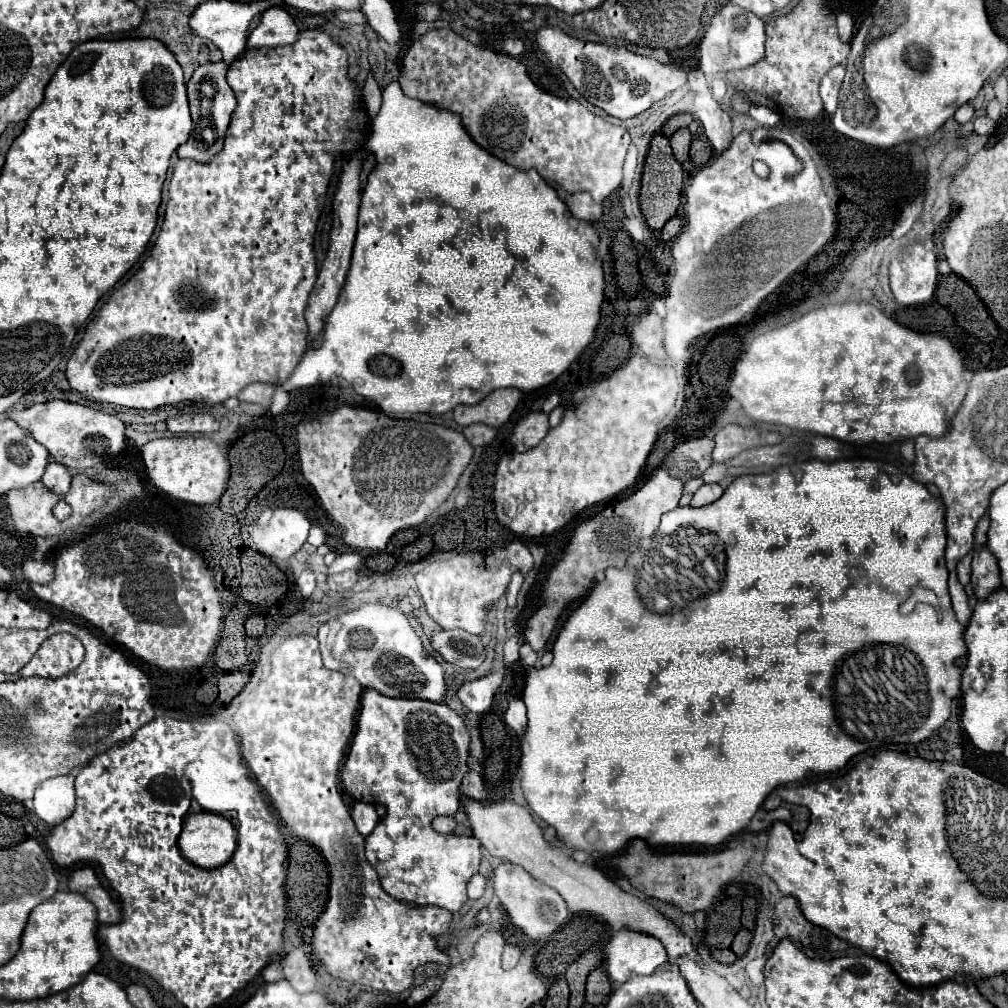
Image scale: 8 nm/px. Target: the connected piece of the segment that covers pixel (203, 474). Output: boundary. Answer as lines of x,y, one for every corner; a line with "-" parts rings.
174,436
150,440
142,446
142,458
150,482
176,500
190,504
214,504
226,490
230,462
226,452
206,436

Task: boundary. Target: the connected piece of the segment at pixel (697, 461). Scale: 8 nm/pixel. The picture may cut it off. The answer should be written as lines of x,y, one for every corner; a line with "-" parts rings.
694,438
680,442
664,460
670,476
686,482
692,476
702,476
702,472
712,464
710,452
714,448
714,440
710,438

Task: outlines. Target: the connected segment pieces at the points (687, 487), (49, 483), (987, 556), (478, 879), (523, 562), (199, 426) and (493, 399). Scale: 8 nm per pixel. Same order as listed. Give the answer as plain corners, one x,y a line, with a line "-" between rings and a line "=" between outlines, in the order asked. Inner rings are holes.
692,478
690,482
686,482
686,484
684,484
684,494
682,494
682,498
680,498
680,506
688,506
692,494
694,494
702,484
704,484
702,478
=
50,462
50,466
46,466
42,476
42,484
60,496
64,496
68,492
70,480
72,480
72,474
68,472
66,466
62,466
58,462
=
986,548
974,552
970,584
980,600
988,598
992,592
1000,588
1000,568
996,564
996,558
=
474,874
468,882
468,898
480,898
486,888
486,878
482,874
=
514,540
486,554
462,552
462,554
452,554
450,558
434,560
422,572
418,572
416,584
422,602
426,606
426,612
444,630
462,628
470,634
482,634
486,624
486,612
504,594
510,576
516,570
522,570
522,574
526,574
530,568
532,568
532,554
520,540
-
506,558
514,558
514,560
506,560
=
184,414
178,418
168,418
166,426
174,434
210,434
218,430
218,422
210,414
=
514,388
494,390
482,402
478,402
474,406
466,406
466,404
456,406
454,408
454,420
460,426
484,422
488,426
500,428
512,416
514,408
518,406
520,396
522,396
522,392
514,390

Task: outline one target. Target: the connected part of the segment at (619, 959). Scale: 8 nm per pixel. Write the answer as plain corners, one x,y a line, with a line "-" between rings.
618,930
606,944
606,972
614,986
634,974
652,974
664,962
668,962
666,948
650,934

